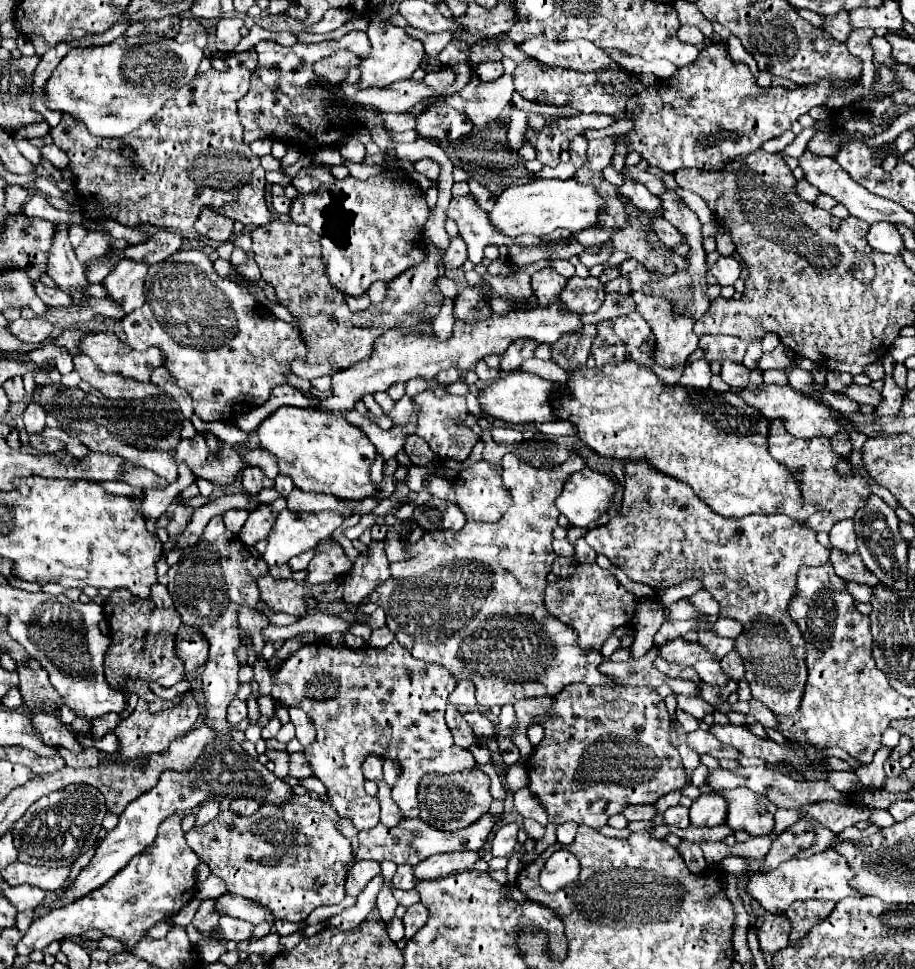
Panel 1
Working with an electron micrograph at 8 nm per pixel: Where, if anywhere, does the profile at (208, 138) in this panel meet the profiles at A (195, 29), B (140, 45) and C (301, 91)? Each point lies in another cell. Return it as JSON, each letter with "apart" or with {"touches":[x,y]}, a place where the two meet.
{"A":"apart","B":{"touches":[98,135]},"C":{"touches":[244,95]}}

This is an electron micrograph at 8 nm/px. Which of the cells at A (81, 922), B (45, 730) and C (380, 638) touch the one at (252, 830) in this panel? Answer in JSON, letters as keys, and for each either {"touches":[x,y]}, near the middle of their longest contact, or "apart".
{"A":{"touches":[191,847]},"B":"apart","C":"apart"}

